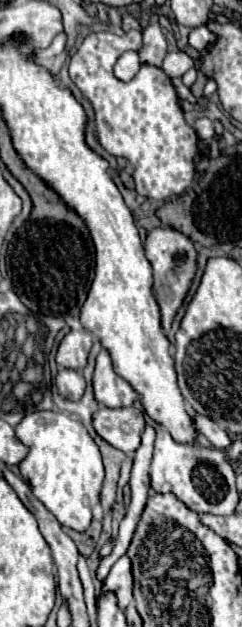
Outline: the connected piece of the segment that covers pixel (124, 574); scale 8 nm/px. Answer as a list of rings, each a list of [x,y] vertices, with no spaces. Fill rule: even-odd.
[[[124,554],[122,558],[118,558],[118,562],[112,566],[108,578],[104,580],[104,588],[116,592],[118,596],[118,606],[124,610],[132,600],[132,586],[134,586],[134,578],[132,578],[132,562],[128,558],[128,554]]]

